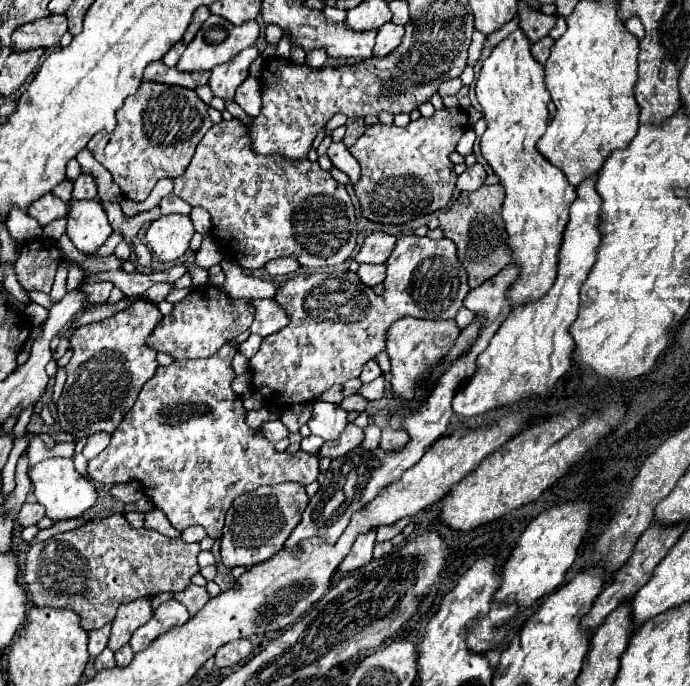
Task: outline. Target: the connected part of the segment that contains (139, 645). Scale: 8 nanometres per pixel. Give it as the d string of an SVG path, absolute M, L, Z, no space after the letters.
M169 599L169 601L161 603L161 605L153 611L153 617L151 617L143 627L139 627L139 629L133 633L129 645L131 645L131 649L133 649L135 653L139 653L139 651L143 651L151 641L155 641L161 633L165 633L165 631L169 631L169 629L173 629L173 627L177 627L177 625L183 625L183 623L187 623L187 621L189 621L189 613L187 613L185 605L181 605L181 603L175 601L175 599Z

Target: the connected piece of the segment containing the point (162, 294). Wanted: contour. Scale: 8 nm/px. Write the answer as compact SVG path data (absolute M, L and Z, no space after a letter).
M157 283L157 285L153 285L151 289L147 289L143 297L145 297L147 301L159 303L159 301L163 301L163 299L167 297L169 291L171 291L171 283Z

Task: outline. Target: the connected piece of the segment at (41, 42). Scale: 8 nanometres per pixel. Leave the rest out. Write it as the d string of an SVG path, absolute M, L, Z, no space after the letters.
M49 15L45 19L21 25L21 29L13 33L13 45L17 47L17 51L37 49L37 47L43 49L57 47L63 33L67 33L65 15Z

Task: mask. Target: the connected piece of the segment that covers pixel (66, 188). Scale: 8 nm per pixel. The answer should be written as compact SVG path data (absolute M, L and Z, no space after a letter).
M65 179L53 189L52 193L59 197L63 202L68 203L72 198L72 190L73 182Z

